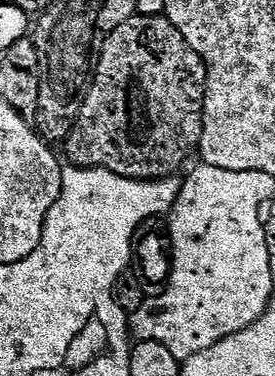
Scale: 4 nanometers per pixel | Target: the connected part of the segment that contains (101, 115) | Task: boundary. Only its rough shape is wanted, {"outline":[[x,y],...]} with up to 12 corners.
{"outline":[[167,16],[98,49],[67,163],[176,176],[208,67]]}

